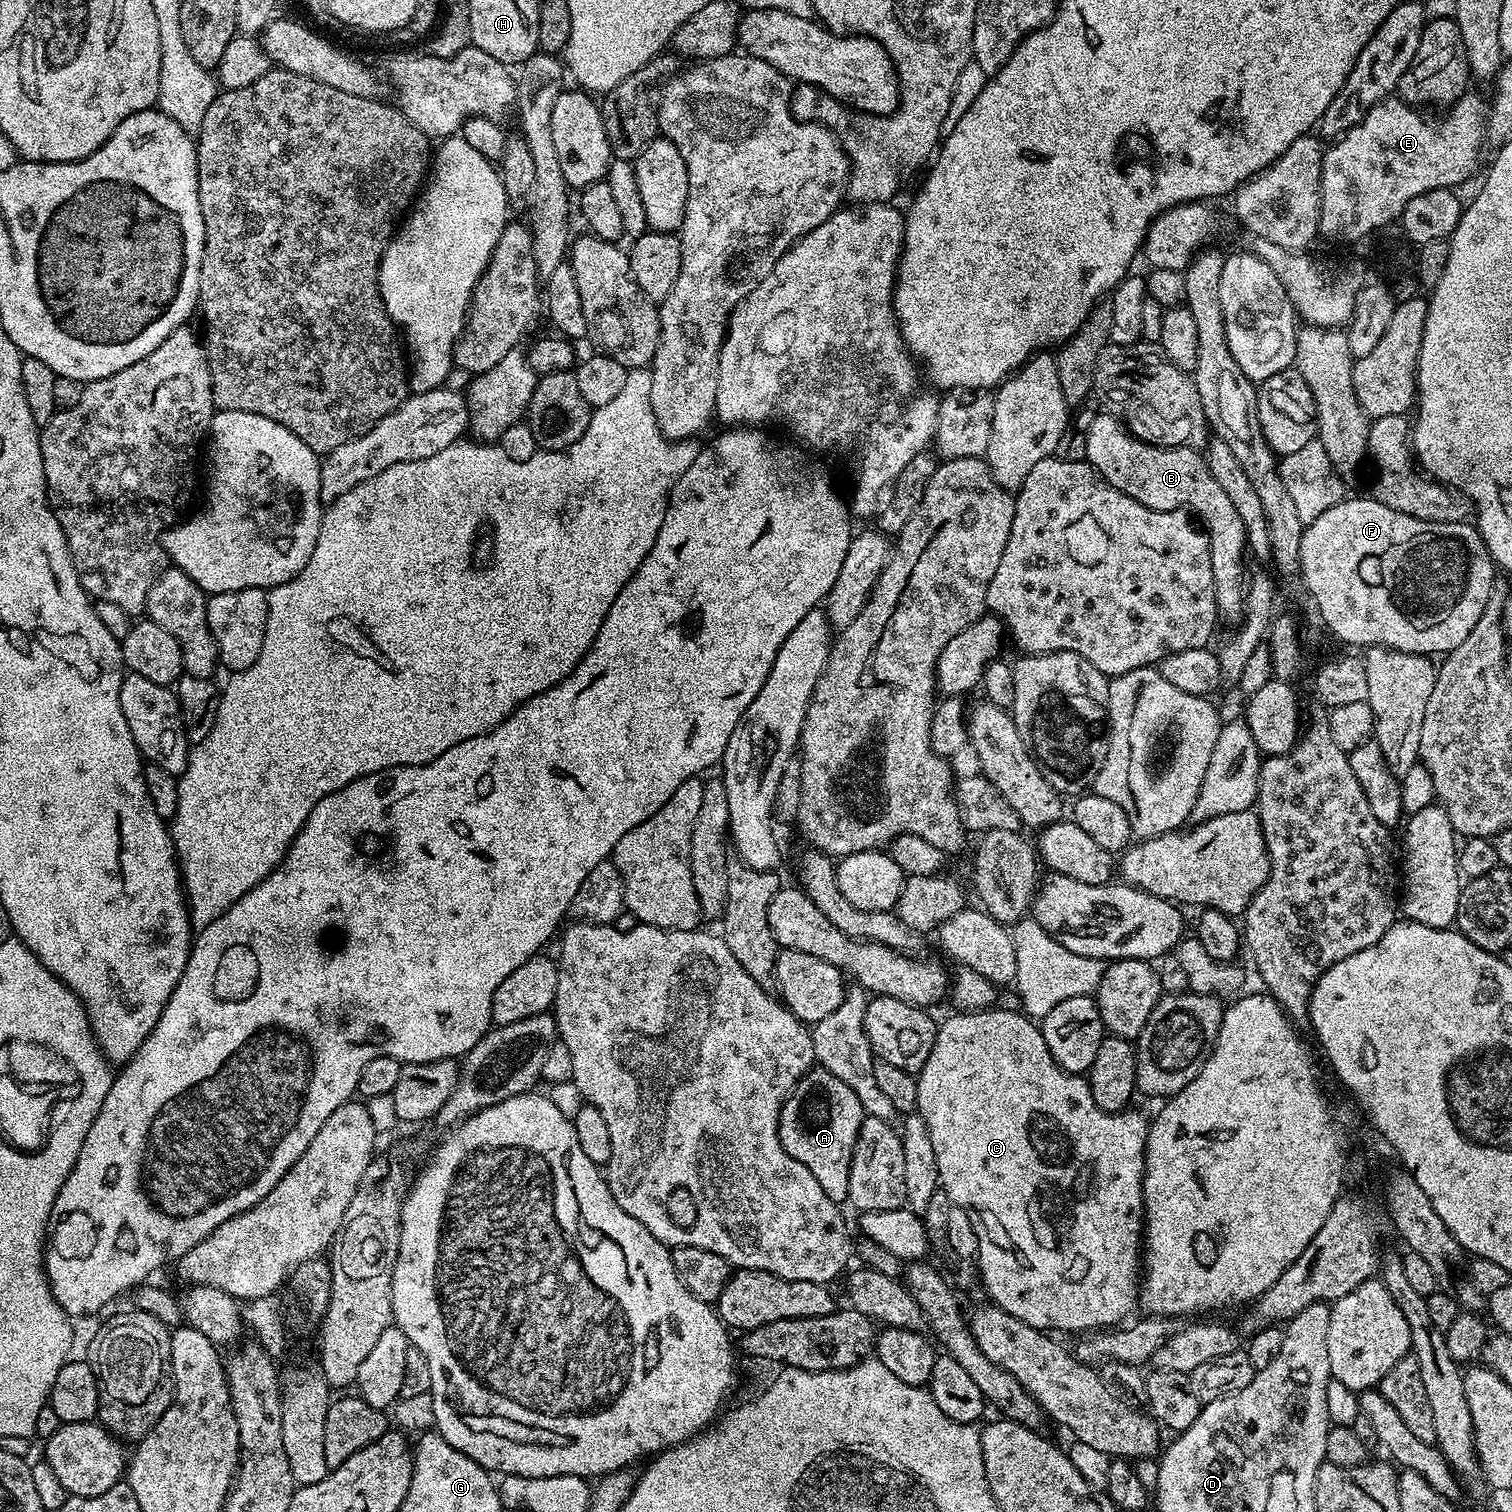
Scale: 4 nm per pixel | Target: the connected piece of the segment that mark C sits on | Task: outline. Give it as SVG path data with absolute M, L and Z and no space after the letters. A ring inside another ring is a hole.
M993 1006L983 1012L957 1011L953 1020L937 1027L934 1050L930 1050L930 1058L916 1076L920 1091L918 1111L928 1124L934 1148L956 1152L956 1196L953 1201L966 1210L970 1222L976 1227L976 1238L980 1241L978 1280L988 1291L987 1299L997 1308L1006 1310L1006 1314L1041 1330L1057 1328L1060 1332L1088 1334L1093 1330L1111 1329L1127 1321L1127 1316L1138 1308L1144 1239L1144 1155L1149 1117L1133 1110L1103 1112L1098 1102L1094 1102L1087 1079L1075 1072L1062 1071L1058 1062L1054 1062L1046 1038L1040 1033L1040 1024L1023 1011L1007 1012L1000 1007Z

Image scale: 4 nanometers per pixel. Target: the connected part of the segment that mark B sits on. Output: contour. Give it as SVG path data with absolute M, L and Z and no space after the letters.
M1101 411L1094 422L1090 422L1090 430L1086 434L1086 460L1110 486L1122 490L1150 510L1166 512L1187 509L1189 513L1197 512L1200 515L1199 523L1212 541L1210 558L1214 570L1216 611L1222 614L1223 619L1225 616L1228 620L1239 621L1246 595L1244 556L1248 552L1248 535L1238 510L1234 510L1234 502L1230 502L1222 486L1214 482L1207 459L1194 448L1155 448L1152 444L1143 444L1135 440L1122 425L1116 424L1110 413Z

